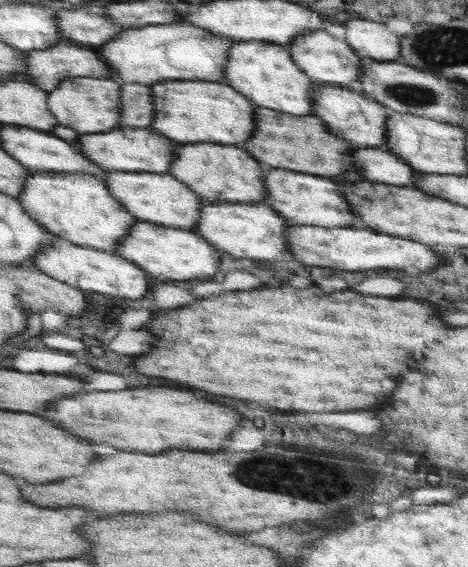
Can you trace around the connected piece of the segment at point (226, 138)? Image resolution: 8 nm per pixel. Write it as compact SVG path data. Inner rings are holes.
M164 81L152 85L158 122L152 128L177 143L242 145L255 133L256 104L226 82Z

